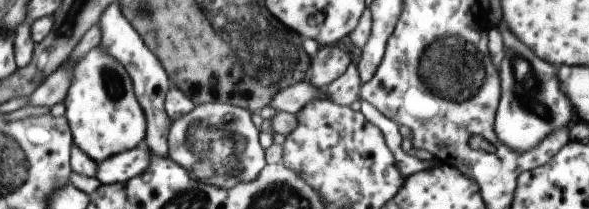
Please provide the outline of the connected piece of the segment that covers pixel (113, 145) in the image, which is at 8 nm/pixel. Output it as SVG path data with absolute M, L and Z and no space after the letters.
M93 46L82 58L71 65L70 84L63 100L64 115L71 141L89 159L102 162L112 155L133 149L145 139L145 118L135 99L133 86L125 68L118 64L101 46Z

